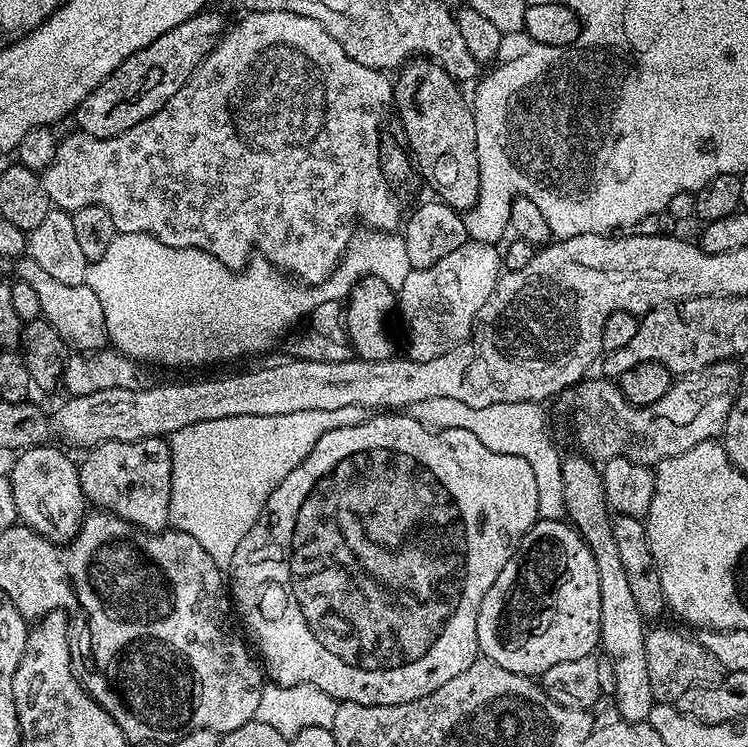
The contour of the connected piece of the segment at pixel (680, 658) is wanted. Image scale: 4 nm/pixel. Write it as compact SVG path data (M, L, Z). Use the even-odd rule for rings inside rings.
M656 628L645 635L644 641L653 701L679 701L680 695L686 690L703 688L705 684L719 684L726 675L714 658L714 654L710 654L710 650L703 648L695 635L687 636L676 628Z

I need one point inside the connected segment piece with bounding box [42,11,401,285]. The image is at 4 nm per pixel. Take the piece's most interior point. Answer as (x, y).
(273, 143)

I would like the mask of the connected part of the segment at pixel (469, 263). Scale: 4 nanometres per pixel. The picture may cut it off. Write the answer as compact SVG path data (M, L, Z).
M469 239L458 250L446 254L442 262L429 268L412 270L398 290L398 312L408 323L412 337L407 355L414 360L438 358L453 346L468 339L478 310L486 306L486 298L501 278L502 267L496 252L482 240Z

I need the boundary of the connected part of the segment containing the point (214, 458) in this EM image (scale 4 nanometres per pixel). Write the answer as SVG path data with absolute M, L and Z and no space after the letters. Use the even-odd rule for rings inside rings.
M353 406L351 408L330 408L328 410L314 408L292 414L282 414L281 416L230 416L228 418L218 418L217 420L200 421L172 433L170 437L170 447L172 449L171 527L177 532L190 534L190 538L195 538L198 541L198 546L202 546L202 550L206 550L206 554L210 554L210 558L214 558L214 562L218 567L222 570L227 569L232 563L234 550L238 546L238 542L242 542L242 538L246 538L246 534L250 534L254 522L260 517L266 506L268 495L280 485L282 478L286 478L286 474L290 474L290 470L297 468L308 457L310 450L314 450L314 446L323 432L329 432L331 428L344 428L348 424L360 423L362 419L362 413L360 412L359 407Z

